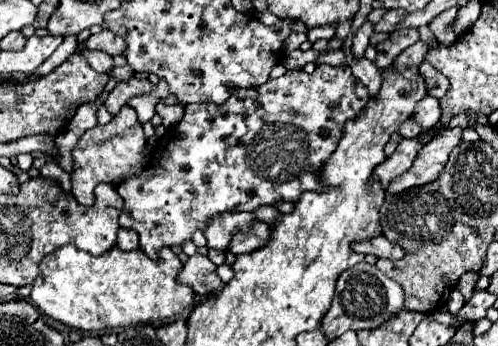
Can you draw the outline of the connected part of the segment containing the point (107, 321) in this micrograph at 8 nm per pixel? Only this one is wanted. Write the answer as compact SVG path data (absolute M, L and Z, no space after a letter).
M62 246L40 262L40 274L36 276L36 282L32 282L30 298L46 316L78 330L104 330L112 326L136 326L156 320L174 320L194 300L192 288L176 280L180 268L180 258L168 246L160 250L156 260L148 258L142 250L120 252L118 246L114 246L102 256L92 256L88 252L78 250L76 246Z

